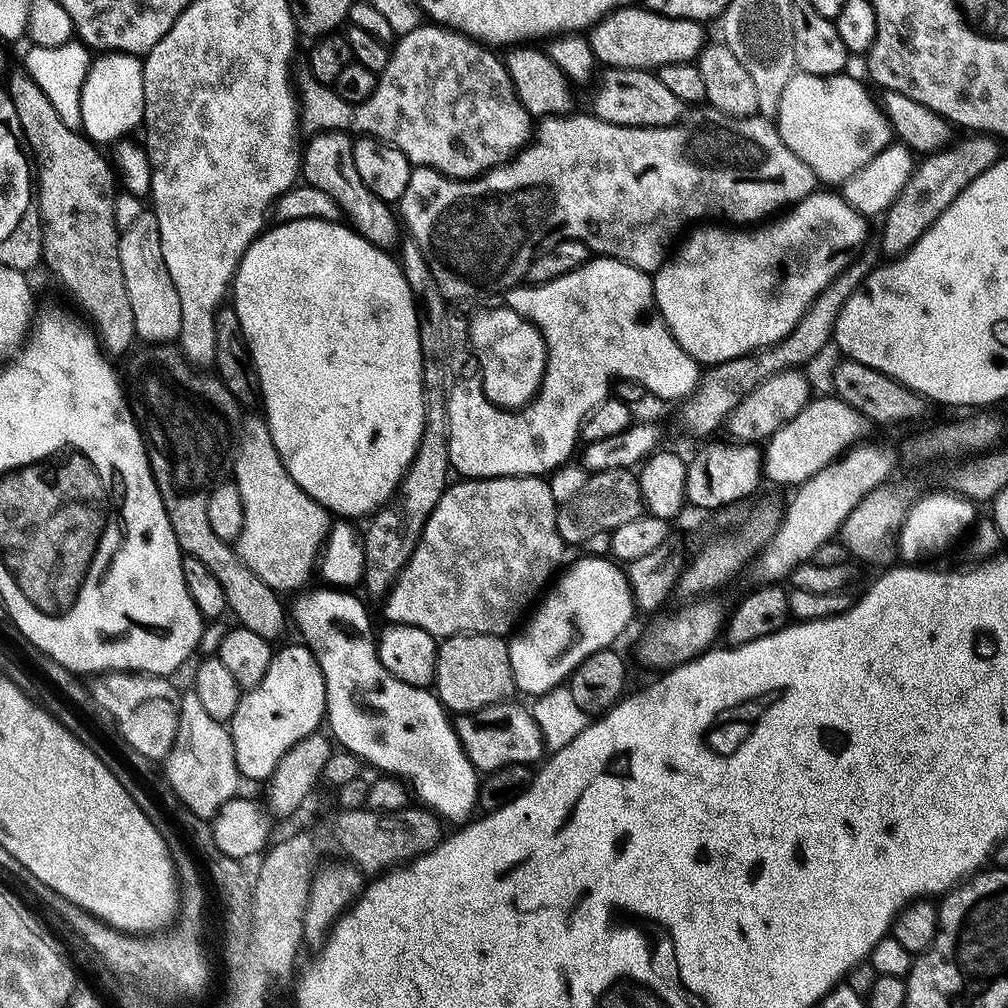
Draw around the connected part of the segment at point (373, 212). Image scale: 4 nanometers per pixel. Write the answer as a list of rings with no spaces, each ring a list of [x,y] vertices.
[[[317,132],[307,143],[304,152],[302,151],[303,179],[332,198],[340,207],[343,219],[375,248],[392,250],[397,243],[396,248],[401,243],[401,221],[393,209],[392,212],[388,209],[391,208],[389,201],[378,198],[378,194],[374,194],[366,186],[366,182],[362,182],[362,177],[354,166],[353,137],[346,132]]]

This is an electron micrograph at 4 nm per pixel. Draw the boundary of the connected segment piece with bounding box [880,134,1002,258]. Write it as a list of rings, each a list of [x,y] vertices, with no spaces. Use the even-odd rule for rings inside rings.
[[[972,134],[969,140],[964,140],[960,144],[960,148],[949,146],[943,150],[937,151],[935,154],[928,154],[923,157],[924,160],[915,165],[912,169],[912,176],[906,182],[906,186],[902,186],[902,194],[898,194],[898,198],[890,205],[887,212],[883,213],[882,221],[884,225],[880,228],[880,248],[888,255],[888,258],[899,258],[904,255],[908,249],[918,242],[918,238],[922,238],[924,231],[940,217],[946,210],[946,206],[954,200],[963,188],[968,185],[984,172],[996,160],[1000,159],[1002,149],[999,148],[997,141],[988,134]]]

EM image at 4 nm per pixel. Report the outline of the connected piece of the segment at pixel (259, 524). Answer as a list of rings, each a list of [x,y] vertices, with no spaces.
[[[259,415],[256,416],[248,416],[245,420],[243,417],[239,421],[240,441],[234,444],[236,461],[232,464],[231,479],[238,486],[238,494],[242,494],[242,530],[234,542],[234,551],[256,577],[266,582],[266,586],[285,594],[291,588],[303,589],[307,585],[304,583],[317,571],[324,542],[328,539],[330,513],[327,508],[314,502],[314,498],[307,496],[298,482],[294,482],[294,478],[290,478],[286,466],[280,463],[280,455],[270,438],[267,423]]]

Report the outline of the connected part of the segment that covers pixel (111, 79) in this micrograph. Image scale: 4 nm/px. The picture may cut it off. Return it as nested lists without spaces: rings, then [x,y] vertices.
[[[123,52],[101,55],[93,59],[92,69],[80,95],[82,132],[97,145],[111,145],[127,137],[132,127],[144,118],[144,65],[135,56]]]

